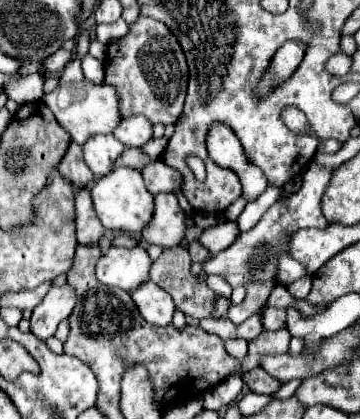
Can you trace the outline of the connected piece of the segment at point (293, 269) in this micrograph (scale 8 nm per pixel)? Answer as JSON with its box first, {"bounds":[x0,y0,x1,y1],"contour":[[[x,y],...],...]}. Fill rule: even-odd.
{"bounds":[278,253,306,285],"contour":[[[286,253],[280,255],[280,263],[278,263],[278,279],[284,285],[294,283],[296,279],[306,275],[306,267],[302,267],[302,263],[296,263],[292,257],[288,257]]]}

